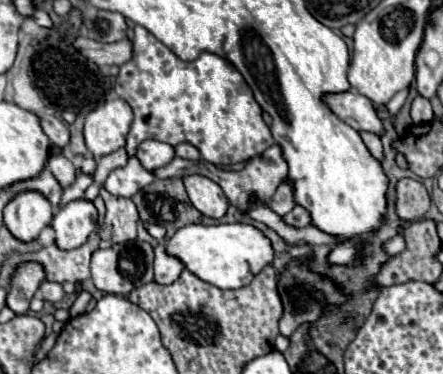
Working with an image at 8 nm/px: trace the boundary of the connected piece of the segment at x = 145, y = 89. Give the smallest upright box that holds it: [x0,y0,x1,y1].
[104,25,274,197]

